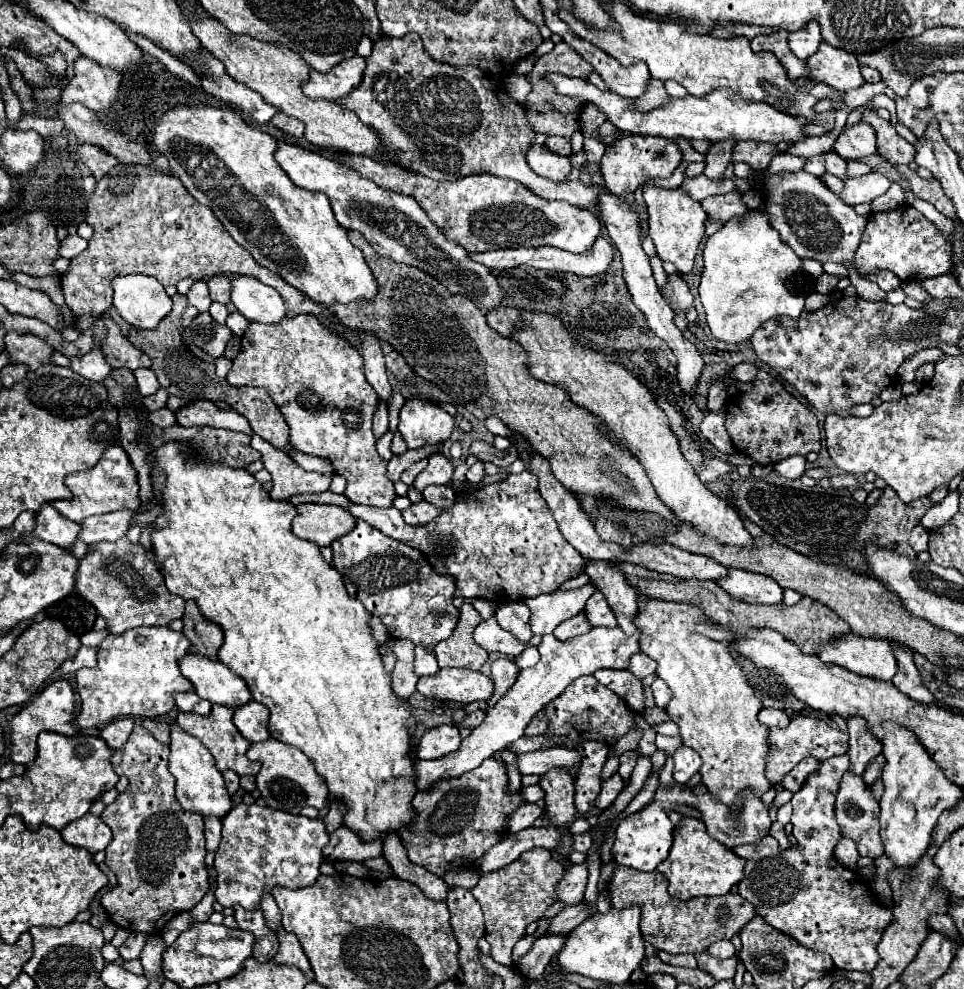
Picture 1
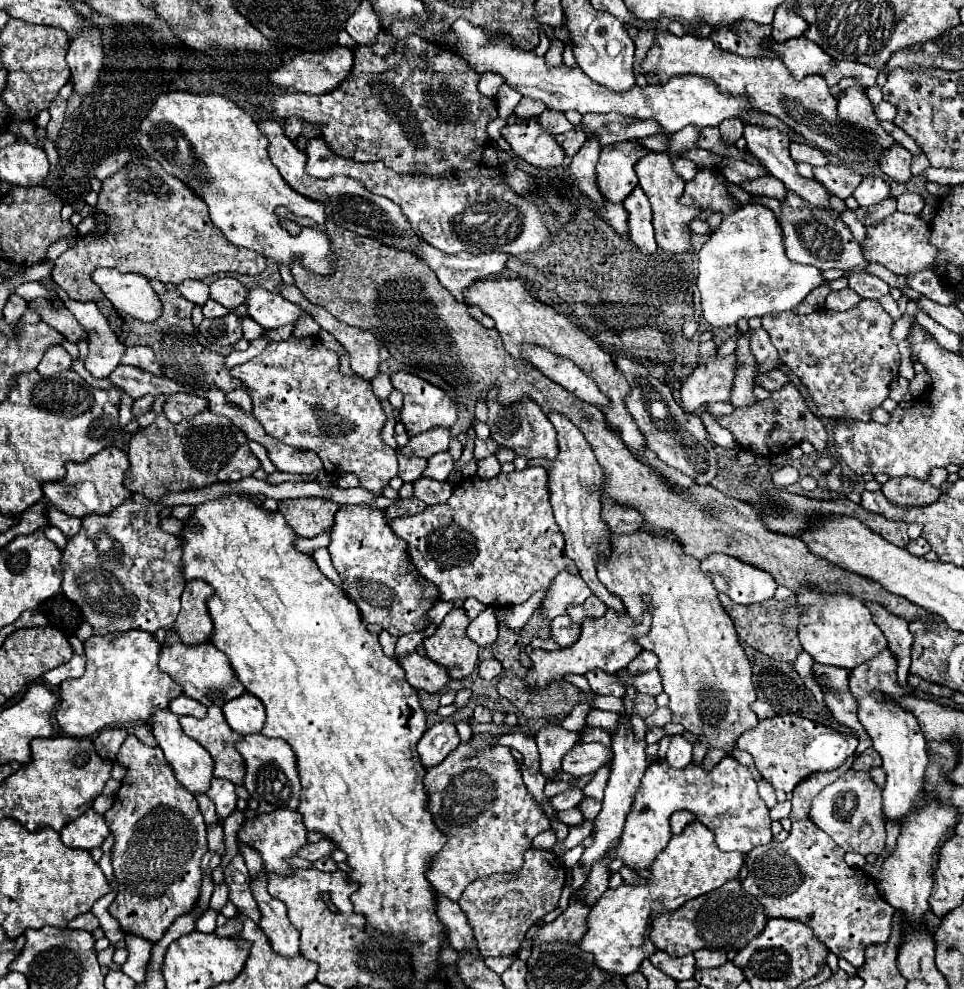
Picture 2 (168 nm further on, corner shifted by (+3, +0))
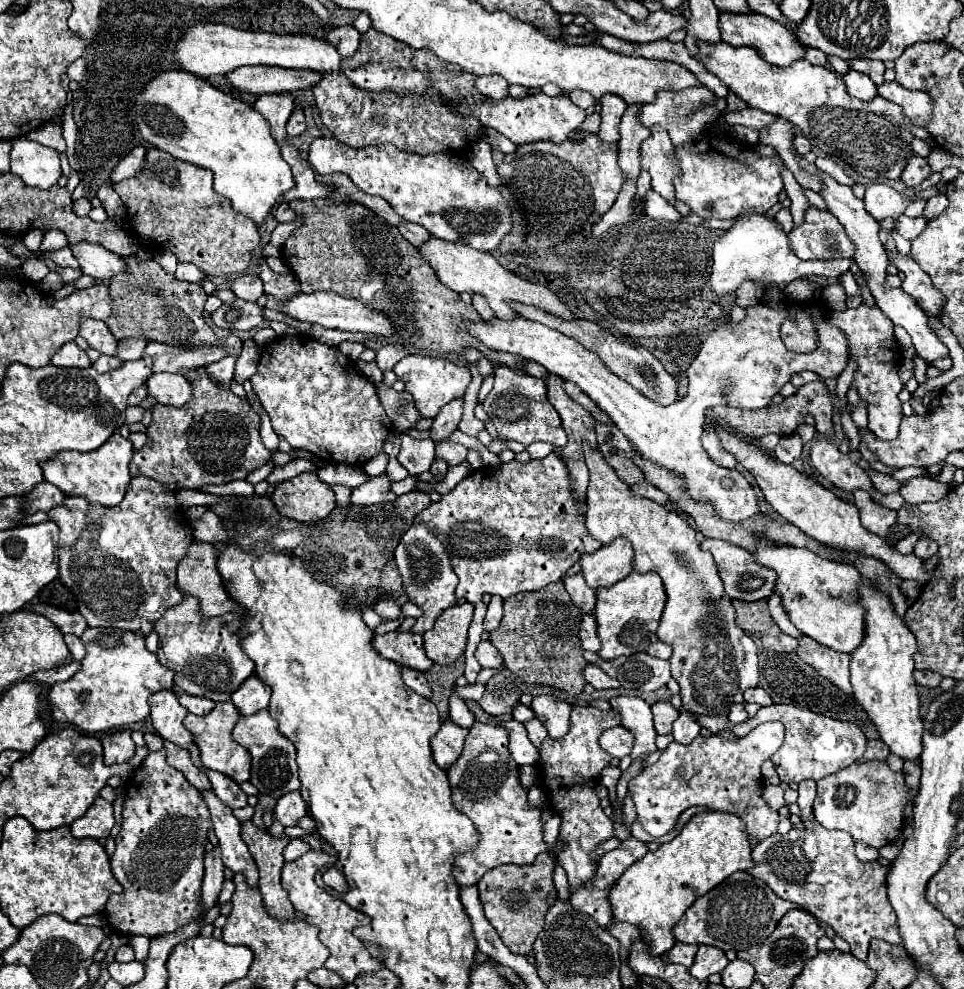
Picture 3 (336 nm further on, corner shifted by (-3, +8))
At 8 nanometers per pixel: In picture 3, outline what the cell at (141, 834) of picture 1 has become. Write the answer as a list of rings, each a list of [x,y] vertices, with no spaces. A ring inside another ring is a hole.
[[[165,749],[149,751],[141,767],[127,779],[123,825],[111,857],[113,875],[125,889],[121,895],[111,895],[105,907],[105,917],[117,933],[159,937],[197,917],[203,855],[211,829],[201,791],[167,763]]]

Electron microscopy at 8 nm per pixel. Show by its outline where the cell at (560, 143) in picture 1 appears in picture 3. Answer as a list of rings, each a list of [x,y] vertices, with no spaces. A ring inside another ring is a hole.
[[[593,113],[593,115],[587,115],[585,117],[585,121],[581,123],[581,131],[585,131],[585,133],[597,133],[599,131],[599,123],[601,123],[601,117],[599,117],[599,113]]]

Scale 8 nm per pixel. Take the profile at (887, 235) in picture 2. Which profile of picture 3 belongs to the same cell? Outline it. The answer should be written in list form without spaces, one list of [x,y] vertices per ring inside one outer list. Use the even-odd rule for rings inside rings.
[[[901,215],[901,219],[897,219],[895,231],[897,231],[901,237],[913,241],[913,239],[917,239],[917,235],[921,235],[921,231],[923,231],[925,227],[927,227],[927,221],[925,221],[923,217],[911,219],[911,217],[907,217],[907,215]]]

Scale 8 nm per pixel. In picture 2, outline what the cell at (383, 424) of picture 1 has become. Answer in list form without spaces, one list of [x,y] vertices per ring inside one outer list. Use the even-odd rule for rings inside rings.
[[[379,371],[379,373],[371,379],[371,385],[373,385],[373,391],[375,391],[375,395],[377,395],[379,399],[387,399],[389,393],[393,391],[393,385],[391,385],[391,381],[389,381],[389,375],[383,373],[383,371]]]

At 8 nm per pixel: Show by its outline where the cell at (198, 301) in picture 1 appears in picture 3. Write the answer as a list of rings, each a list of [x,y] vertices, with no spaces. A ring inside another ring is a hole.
[[[179,263],[177,271],[175,271],[175,277],[183,279],[183,281],[189,281],[189,283],[197,283],[197,285],[203,285],[203,281],[205,281],[203,271],[199,267],[191,265],[191,263]]]

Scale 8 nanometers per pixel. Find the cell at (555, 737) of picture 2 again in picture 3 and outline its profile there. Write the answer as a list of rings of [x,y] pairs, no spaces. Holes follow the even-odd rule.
[[[541,695],[533,699],[531,709],[535,711],[537,719],[543,721],[543,725],[547,727],[549,737],[561,739],[569,731],[569,713],[571,713],[569,703],[553,699],[549,695]]]

